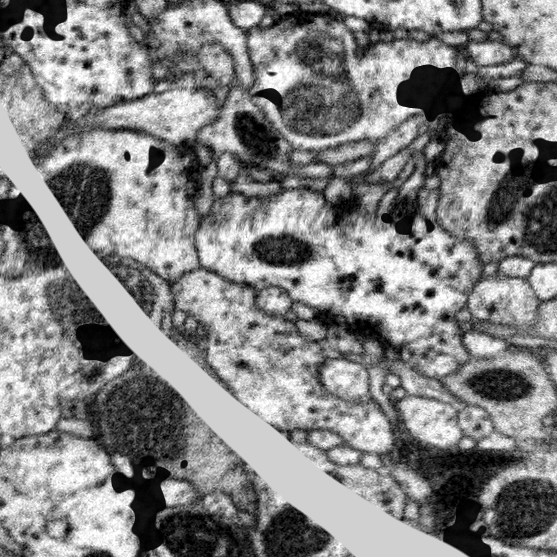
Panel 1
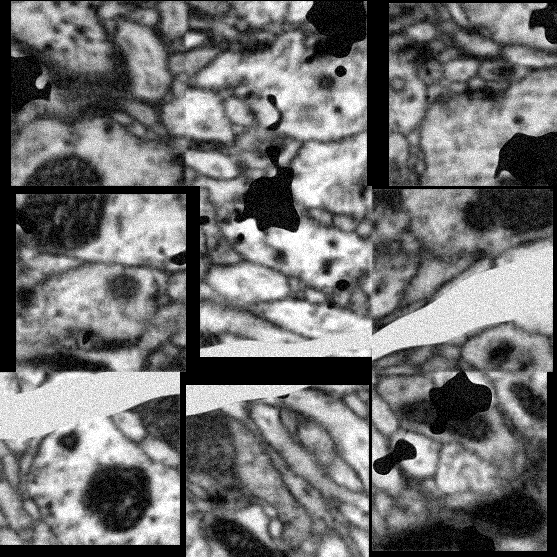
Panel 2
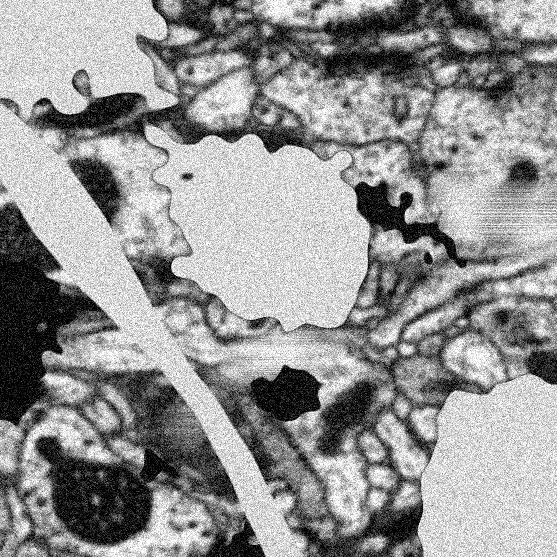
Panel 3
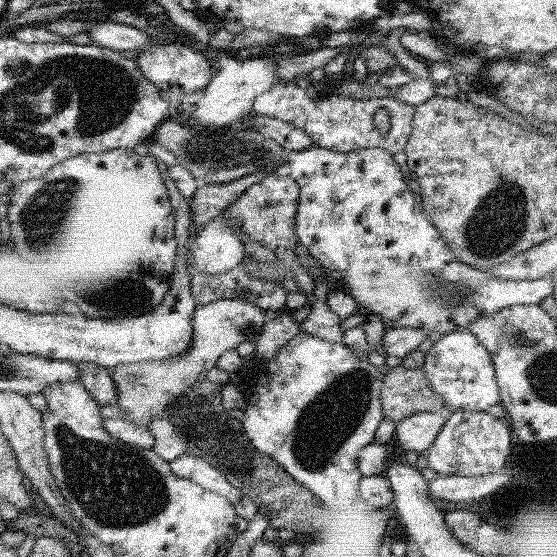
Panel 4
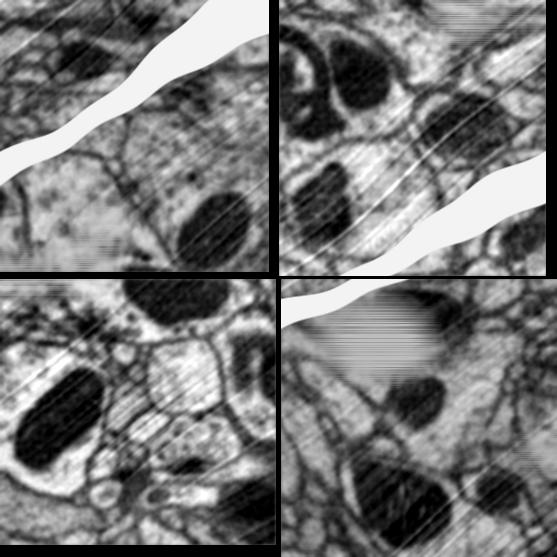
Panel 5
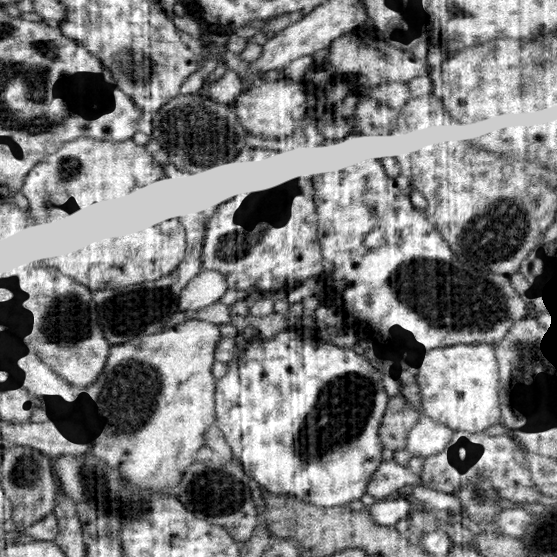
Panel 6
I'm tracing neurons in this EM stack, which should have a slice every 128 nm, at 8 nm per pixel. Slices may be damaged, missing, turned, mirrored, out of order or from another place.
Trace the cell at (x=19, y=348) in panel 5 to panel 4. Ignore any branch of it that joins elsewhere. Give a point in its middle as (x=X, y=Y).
(x=317, y=406)

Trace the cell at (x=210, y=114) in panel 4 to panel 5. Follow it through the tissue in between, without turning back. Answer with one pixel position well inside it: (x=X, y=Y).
(x=503, y=65)

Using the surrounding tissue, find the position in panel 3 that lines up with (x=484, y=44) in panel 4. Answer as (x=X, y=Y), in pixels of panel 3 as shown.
(x=502, y=31)

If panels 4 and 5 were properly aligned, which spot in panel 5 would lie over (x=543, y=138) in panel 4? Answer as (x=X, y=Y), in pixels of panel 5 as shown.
(x=262, y=146)

